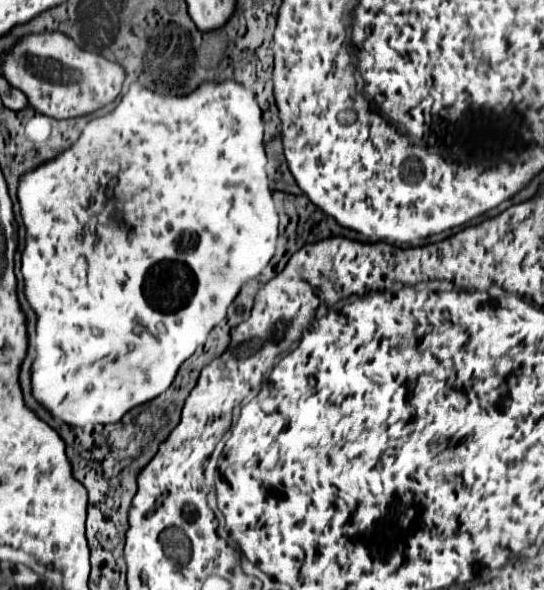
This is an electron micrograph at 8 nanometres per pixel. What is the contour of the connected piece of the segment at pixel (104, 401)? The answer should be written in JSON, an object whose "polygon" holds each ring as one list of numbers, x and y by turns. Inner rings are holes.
{"polygon":[[226,79,222,83,202,81,188,95,170,95,156,93,134,81,130,85,130,91,116,105,116,109,108,115,94,117,88,127,84,127,80,139,72,147,64,149,56,159,46,161,20,177,18,201,26,227,26,247,22,251,24,295,38,317,36,357,30,367,30,377,32,395,40,405,44,405,56,419,64,421,70,427,84,427,84,423,92,427,108,425,120,421,132,407,152,401,172,385,180,365,190,359,196,349,206,343,210,331,222,319,226,319,226,311,238,297,244,283,260,277,274,255,278,239,278,211,272,201,272,191,268,187,264,167,266,153,262,111,254,99,254,93,246,85,234,79],[112,191,115,199,110,202],[121,216,124,219,123,227,122,223,120,225,120,222,116,222],[98,363,104,363,108,369,98,369]]}

